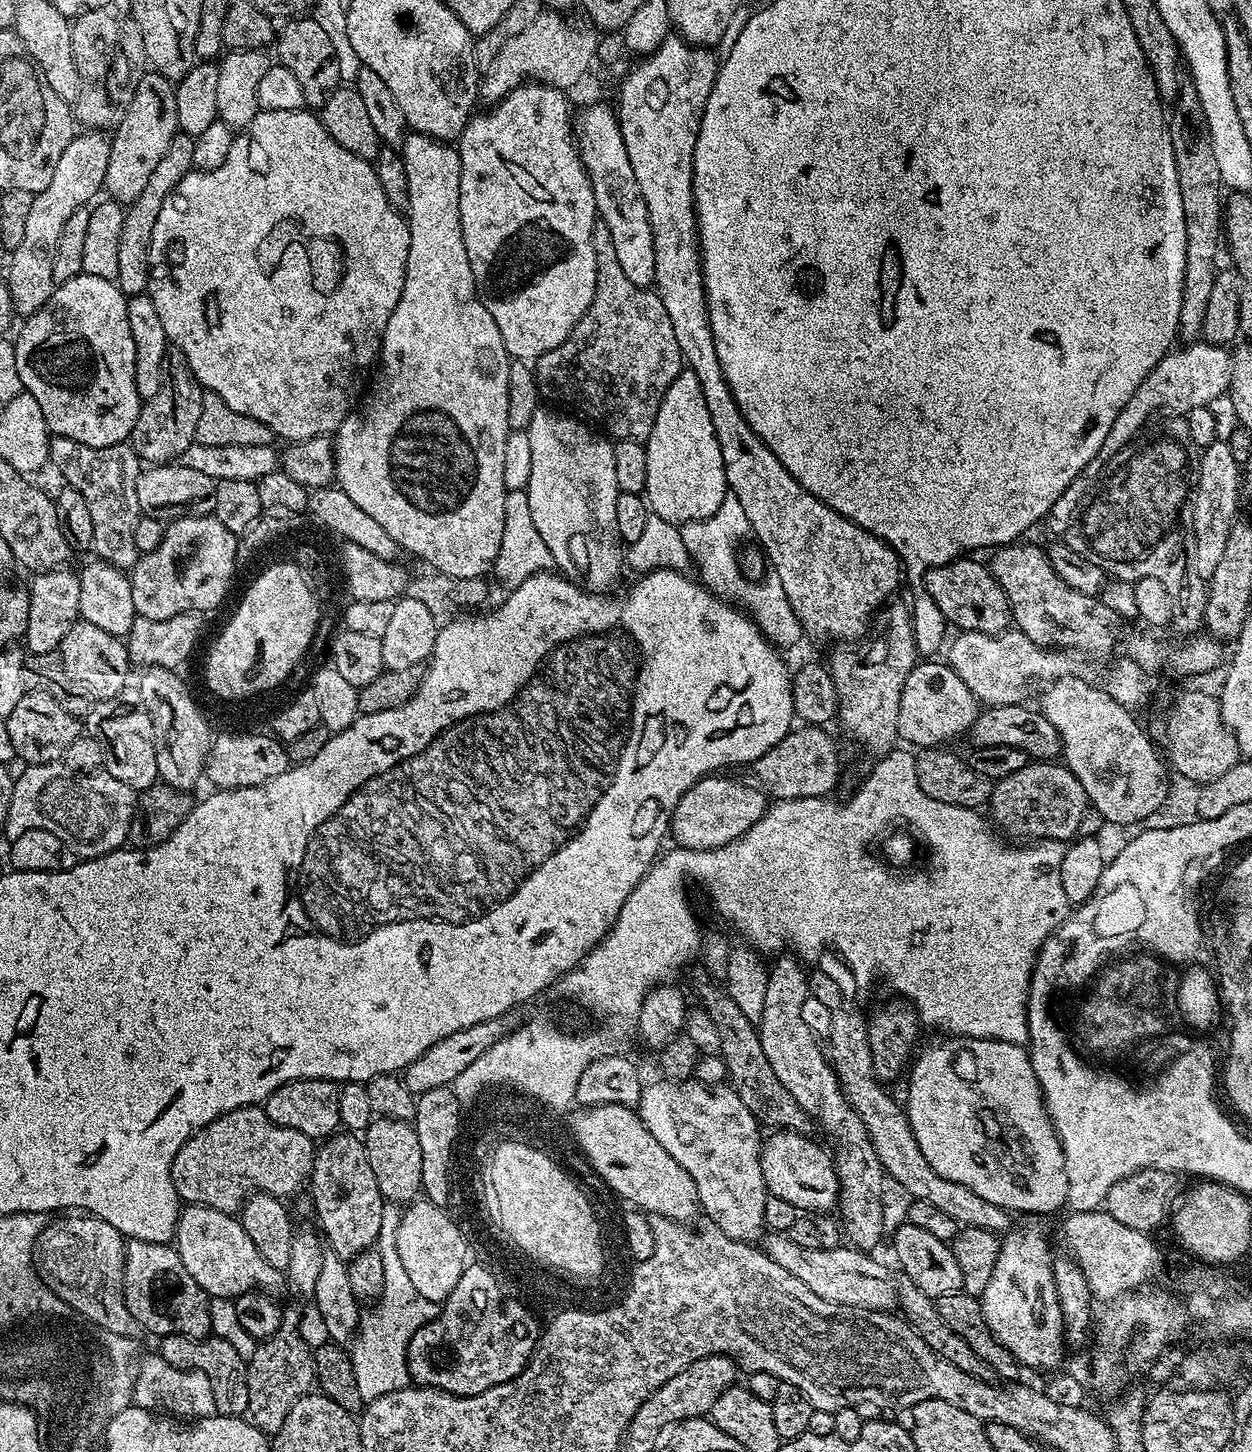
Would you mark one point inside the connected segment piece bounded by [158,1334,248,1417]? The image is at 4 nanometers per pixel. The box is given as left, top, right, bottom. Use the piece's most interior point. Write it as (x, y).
(217, 1358)

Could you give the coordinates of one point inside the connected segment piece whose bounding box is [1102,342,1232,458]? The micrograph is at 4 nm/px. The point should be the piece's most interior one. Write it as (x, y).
(1189, 377)

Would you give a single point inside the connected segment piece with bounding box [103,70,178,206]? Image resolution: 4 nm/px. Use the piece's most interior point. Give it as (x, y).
(151, 122)

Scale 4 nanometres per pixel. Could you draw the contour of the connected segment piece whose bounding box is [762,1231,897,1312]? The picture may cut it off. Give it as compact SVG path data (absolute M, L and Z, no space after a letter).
M769 1231L762 1238L762 1250L779 1266L794 1274L809 1289L834 1302L838 1306L862 1308L870 1312L892 1312L897 1307L897 1277L884 1264L875 1260L875 1255L861 1251L855 1246L841 1246L836 1249L797 1246L790 1242L787 1233Z

